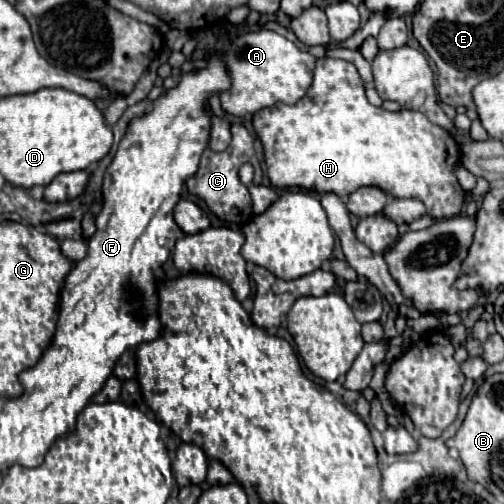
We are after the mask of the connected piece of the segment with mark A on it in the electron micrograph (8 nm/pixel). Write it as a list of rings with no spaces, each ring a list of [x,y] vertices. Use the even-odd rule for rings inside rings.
[[[270,29],[248,31],[236,39],[226,51],[226,63],[232,77],[232,87],[220,93],[222,109],[228,115],[244,117],[252,115],[272,103],[296,103],[306,95],[312,85],[312,71],[316,65],[316,57],[308,51],[298,49],[288,37],[278,35]]]

